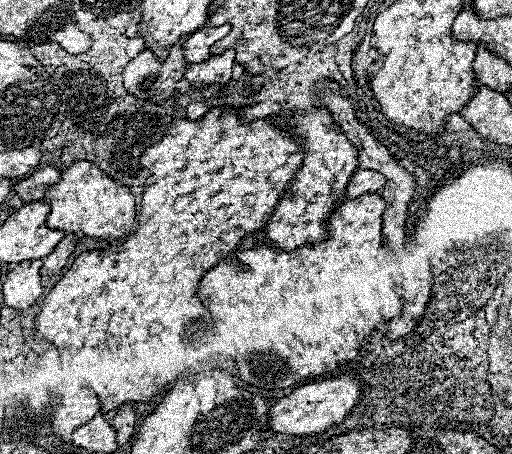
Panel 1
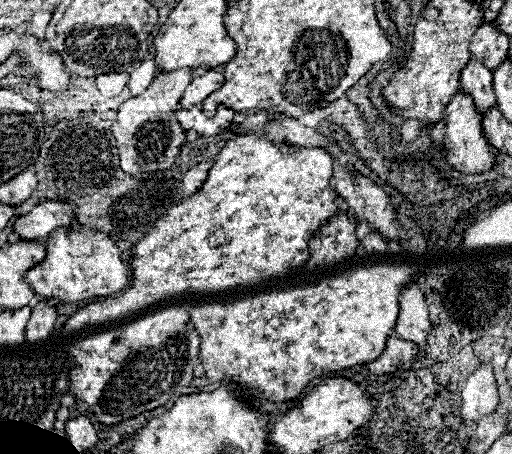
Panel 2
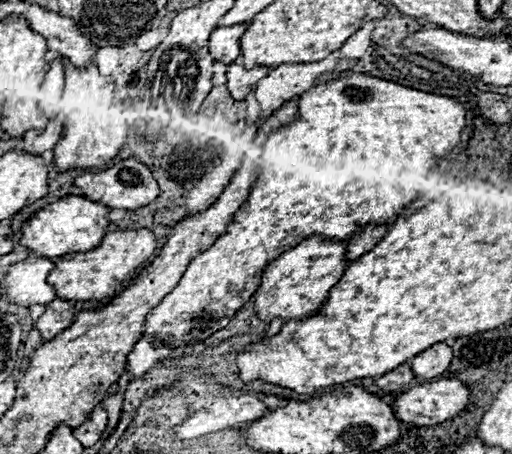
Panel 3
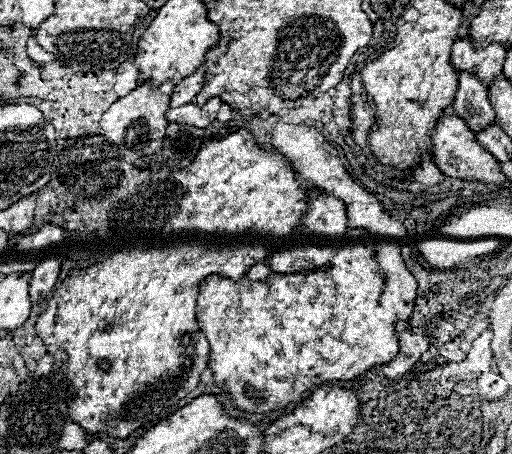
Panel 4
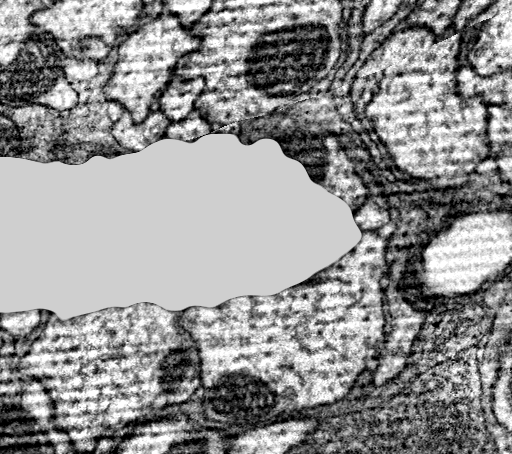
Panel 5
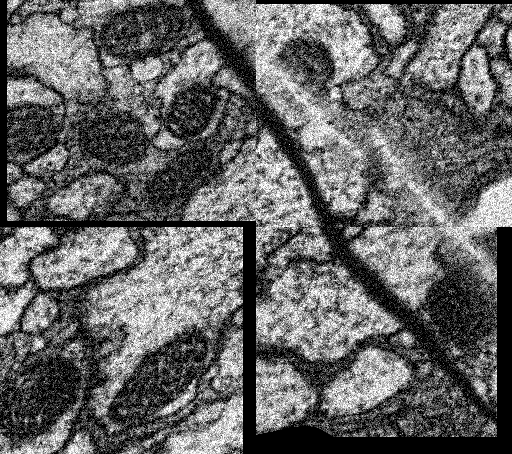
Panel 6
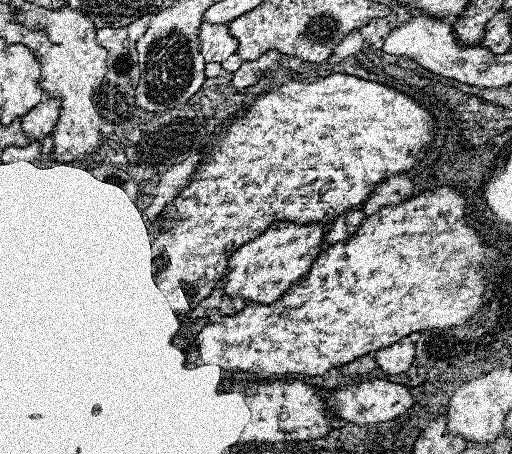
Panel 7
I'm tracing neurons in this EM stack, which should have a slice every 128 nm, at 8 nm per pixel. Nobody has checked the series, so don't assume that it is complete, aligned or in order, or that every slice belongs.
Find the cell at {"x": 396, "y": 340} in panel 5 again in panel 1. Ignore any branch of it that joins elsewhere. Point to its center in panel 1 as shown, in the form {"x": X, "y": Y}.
{"x": 416, "y": 276}

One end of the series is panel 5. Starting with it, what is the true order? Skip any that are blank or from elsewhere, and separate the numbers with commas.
5, 1, 4, 2, 6, 7, 3

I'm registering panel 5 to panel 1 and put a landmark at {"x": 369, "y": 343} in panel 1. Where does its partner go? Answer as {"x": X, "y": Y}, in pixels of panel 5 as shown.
{"x": 364, "y": 385}

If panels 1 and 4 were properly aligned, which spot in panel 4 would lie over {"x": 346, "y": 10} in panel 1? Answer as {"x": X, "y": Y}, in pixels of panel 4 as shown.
{"x": 332, "y": 58}

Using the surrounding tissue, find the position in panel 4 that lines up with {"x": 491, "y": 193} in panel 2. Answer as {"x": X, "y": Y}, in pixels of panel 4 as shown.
{"x": 480, "y": 188}

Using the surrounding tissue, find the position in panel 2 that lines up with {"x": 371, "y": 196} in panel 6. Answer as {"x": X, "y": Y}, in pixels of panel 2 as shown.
{"x": 363, "y": 210}

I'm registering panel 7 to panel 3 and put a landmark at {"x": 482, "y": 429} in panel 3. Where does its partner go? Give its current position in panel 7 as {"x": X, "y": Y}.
{"x": 439, "y": 430}

